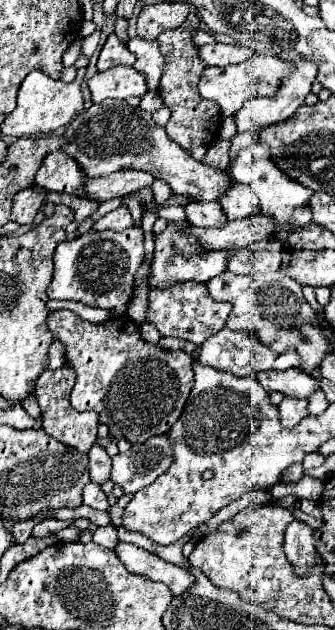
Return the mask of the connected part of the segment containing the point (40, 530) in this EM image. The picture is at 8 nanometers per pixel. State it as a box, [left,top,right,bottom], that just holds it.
[32,518,69,538]

